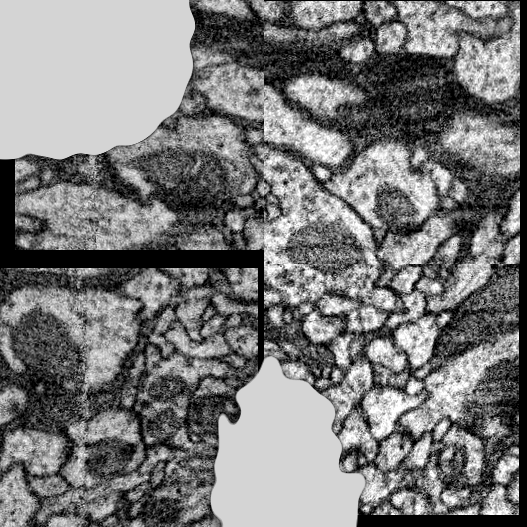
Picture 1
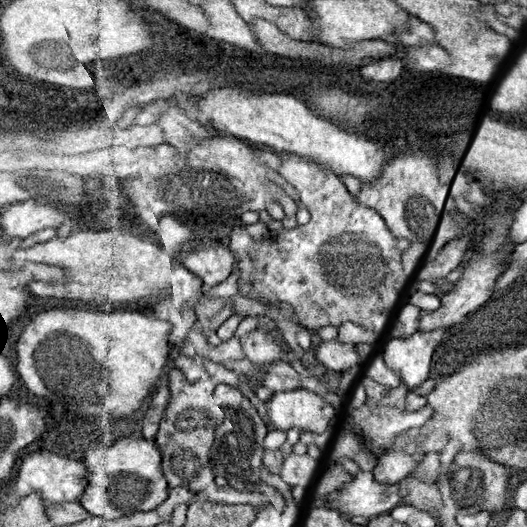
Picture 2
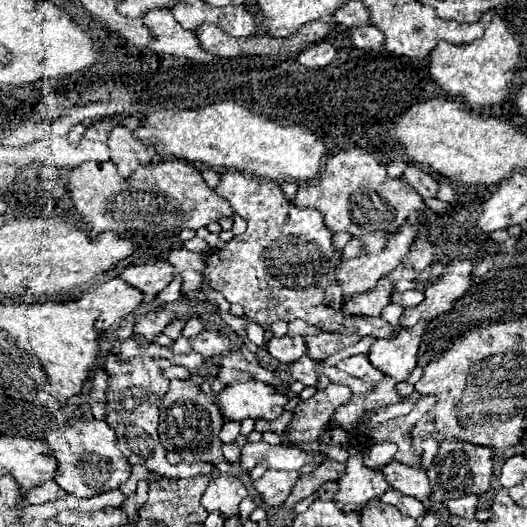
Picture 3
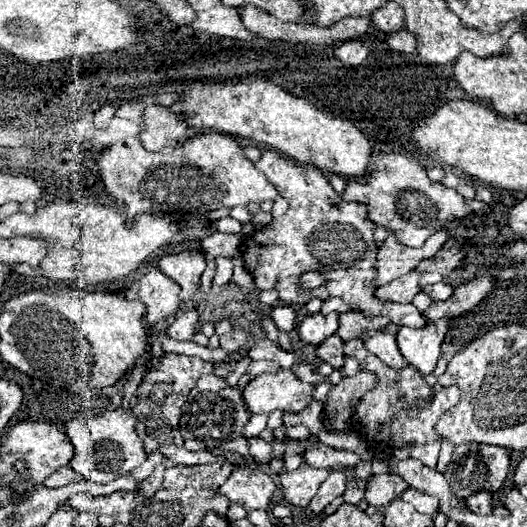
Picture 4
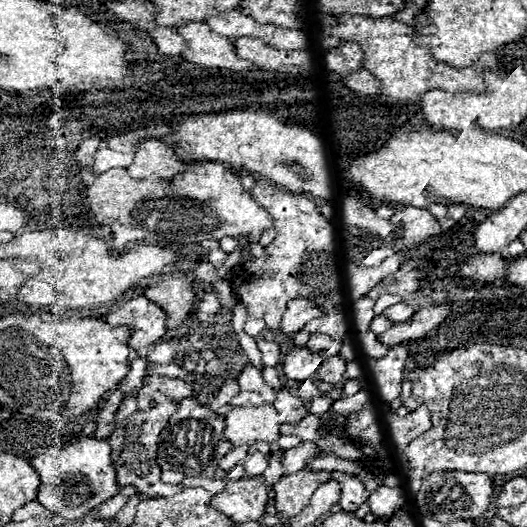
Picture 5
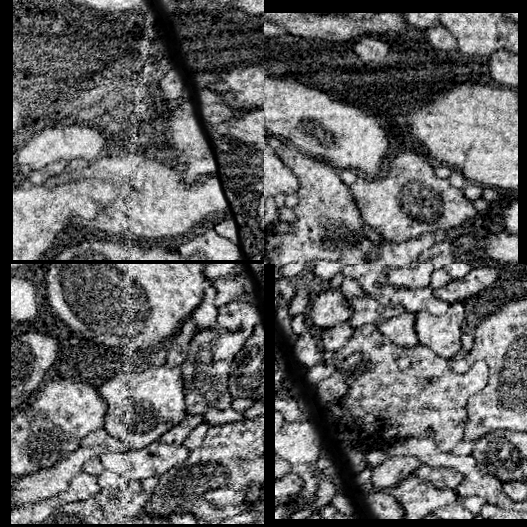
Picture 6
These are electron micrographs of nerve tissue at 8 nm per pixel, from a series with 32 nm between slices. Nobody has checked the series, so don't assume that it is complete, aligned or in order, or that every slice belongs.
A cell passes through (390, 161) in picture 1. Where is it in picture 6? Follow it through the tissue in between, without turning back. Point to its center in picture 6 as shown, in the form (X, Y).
(410, 200)

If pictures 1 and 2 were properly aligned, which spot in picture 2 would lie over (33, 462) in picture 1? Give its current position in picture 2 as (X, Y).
(51, 487)

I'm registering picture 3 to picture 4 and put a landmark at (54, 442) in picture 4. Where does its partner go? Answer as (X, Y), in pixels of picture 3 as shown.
(36, 458)

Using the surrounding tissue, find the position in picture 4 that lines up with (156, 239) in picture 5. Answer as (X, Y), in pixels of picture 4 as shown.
(168, 210)

